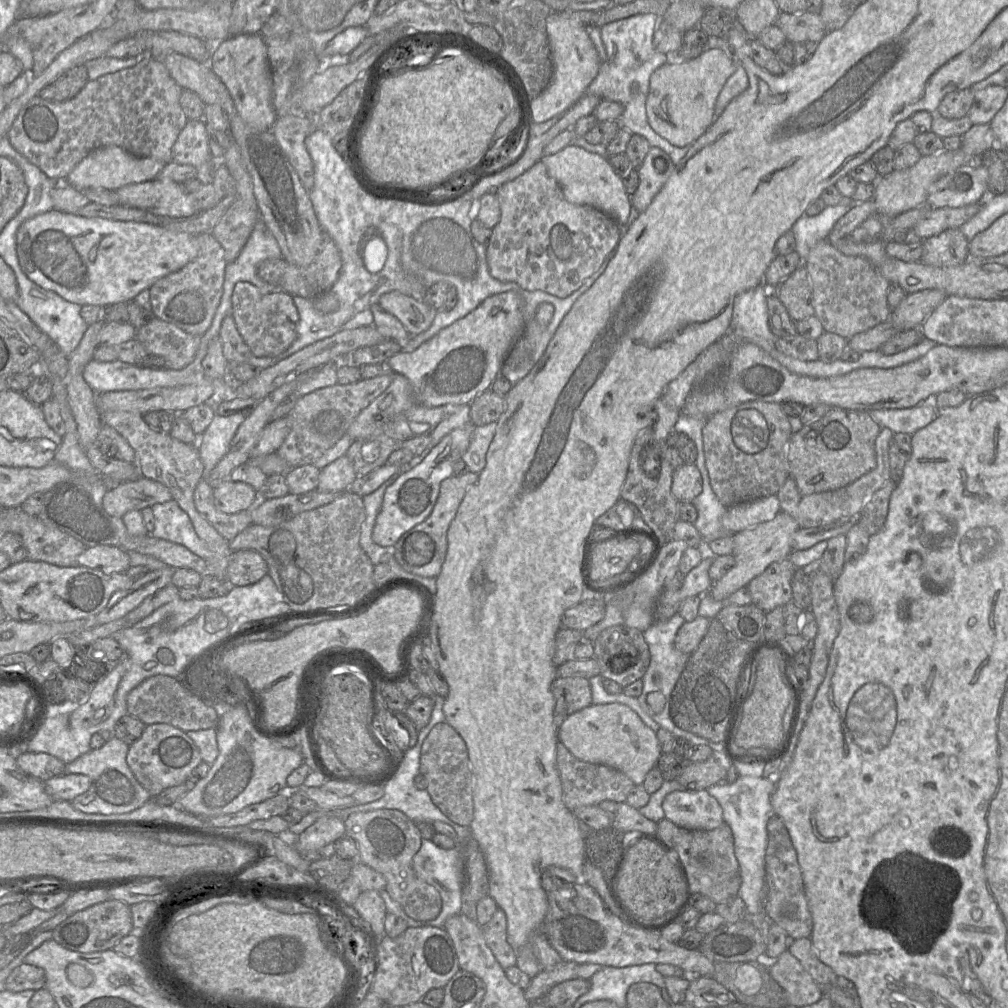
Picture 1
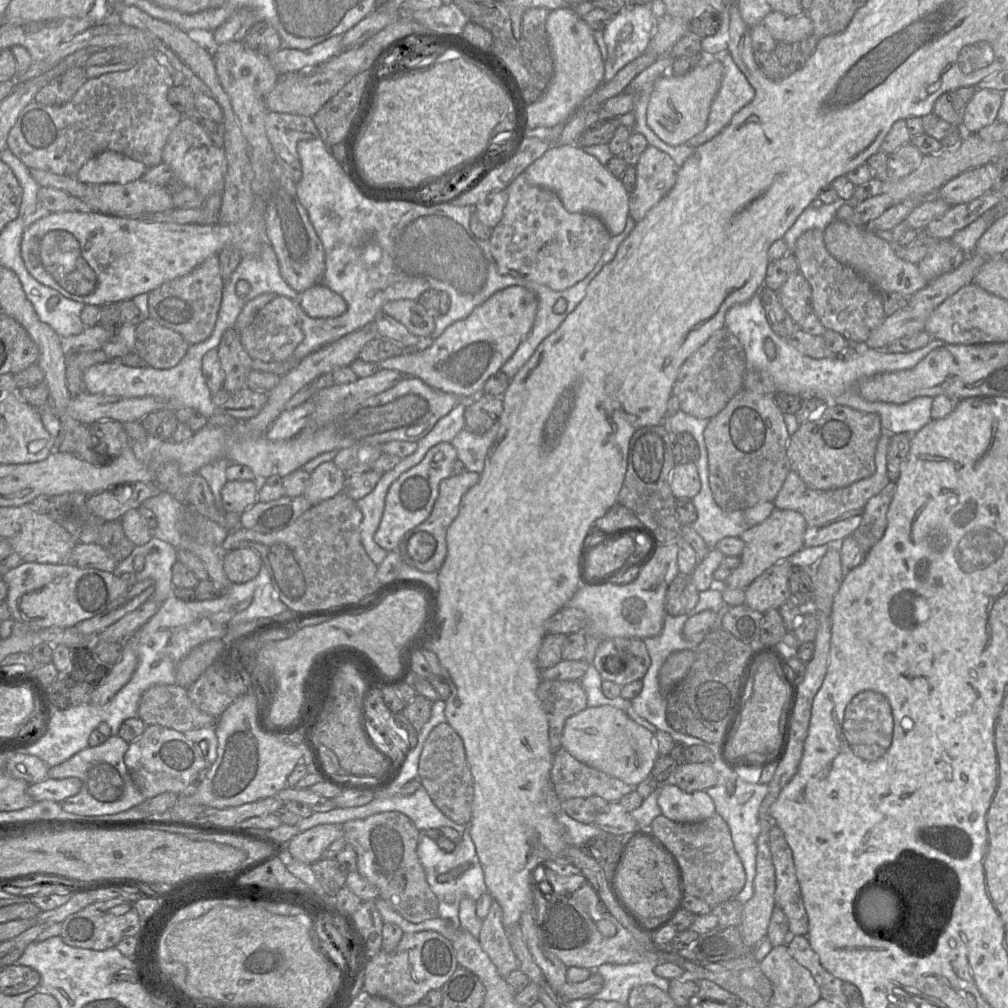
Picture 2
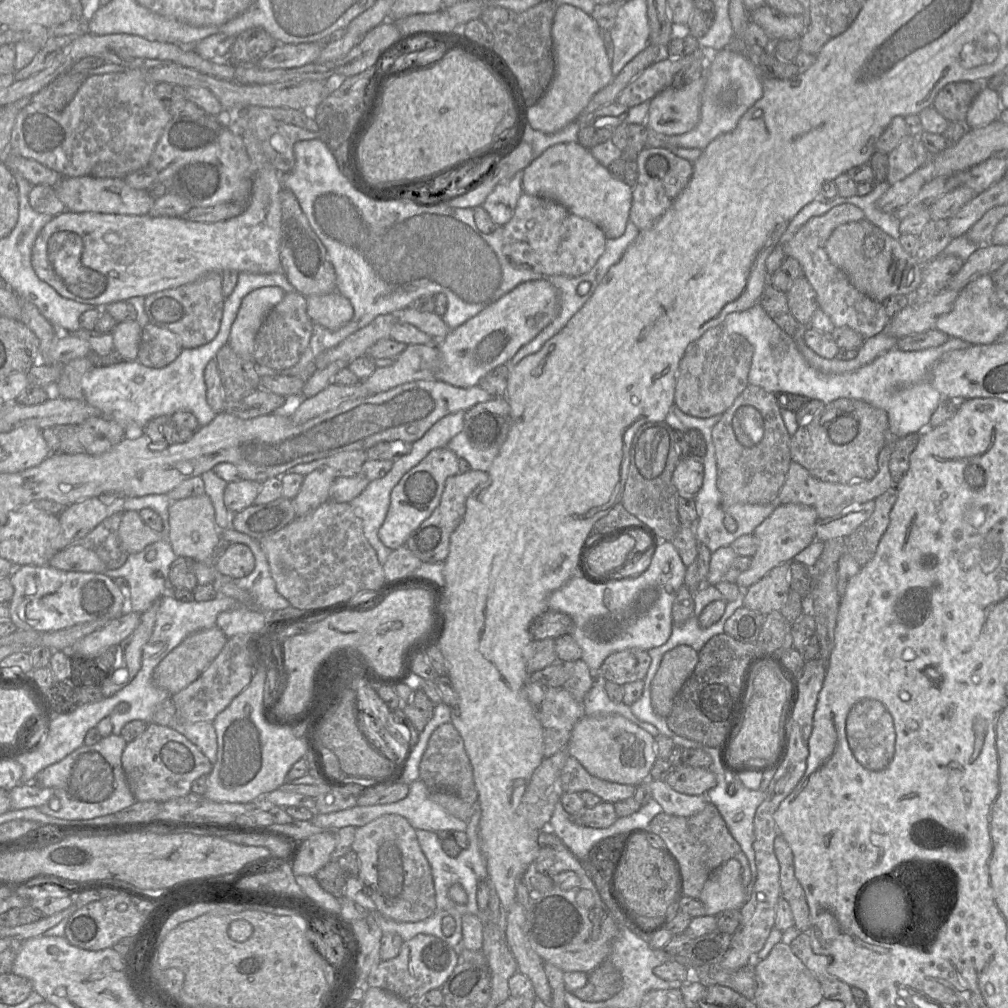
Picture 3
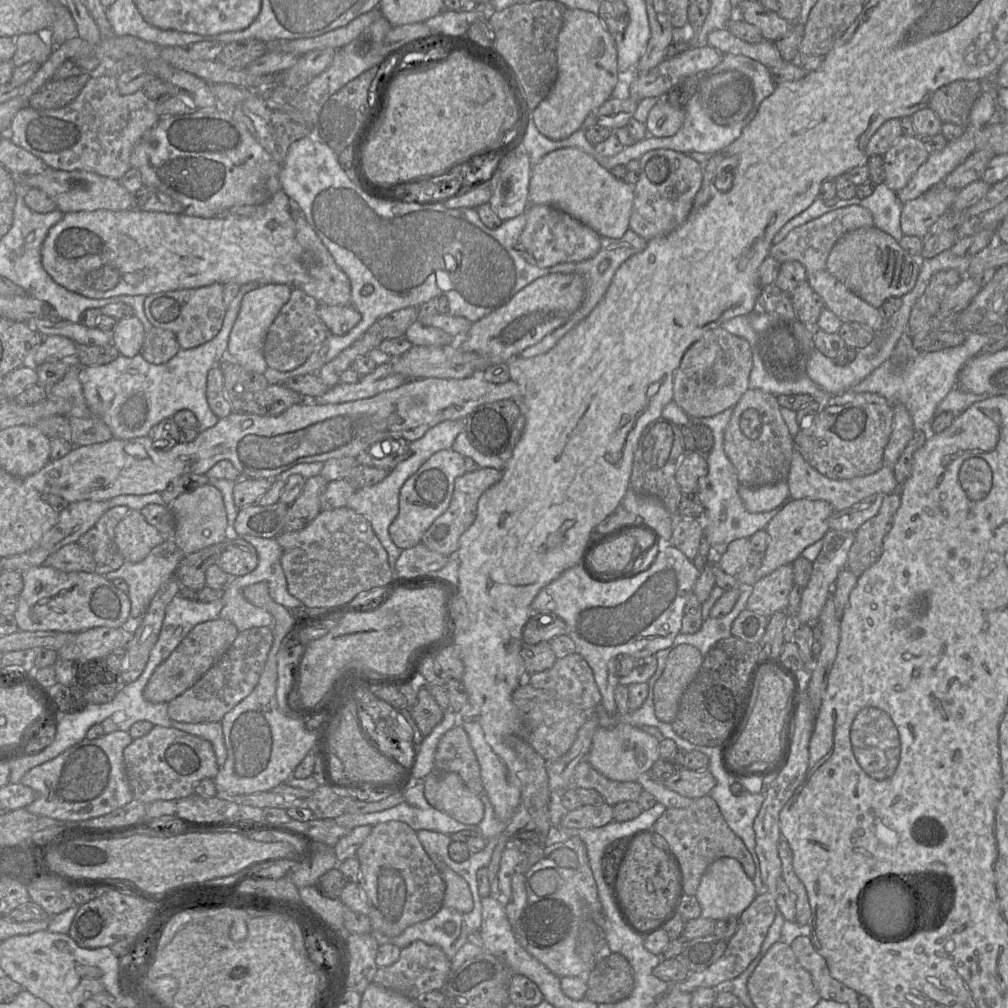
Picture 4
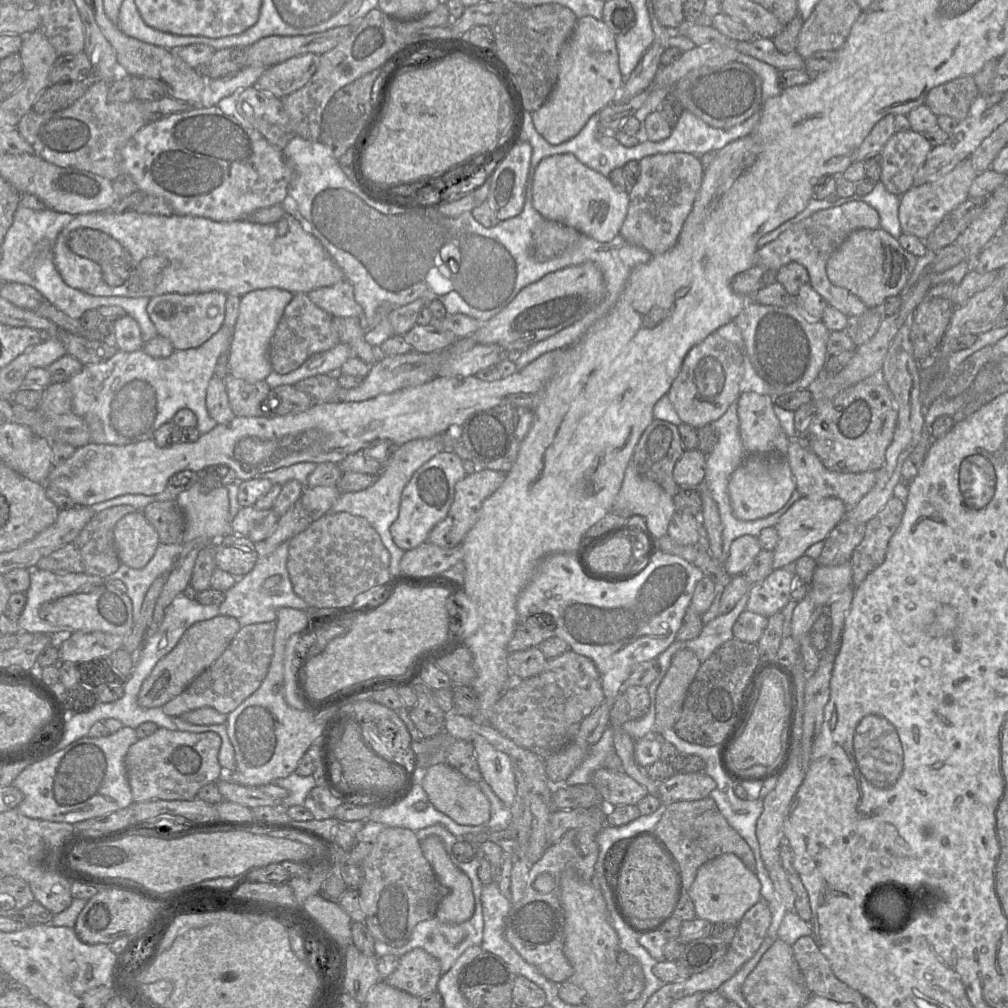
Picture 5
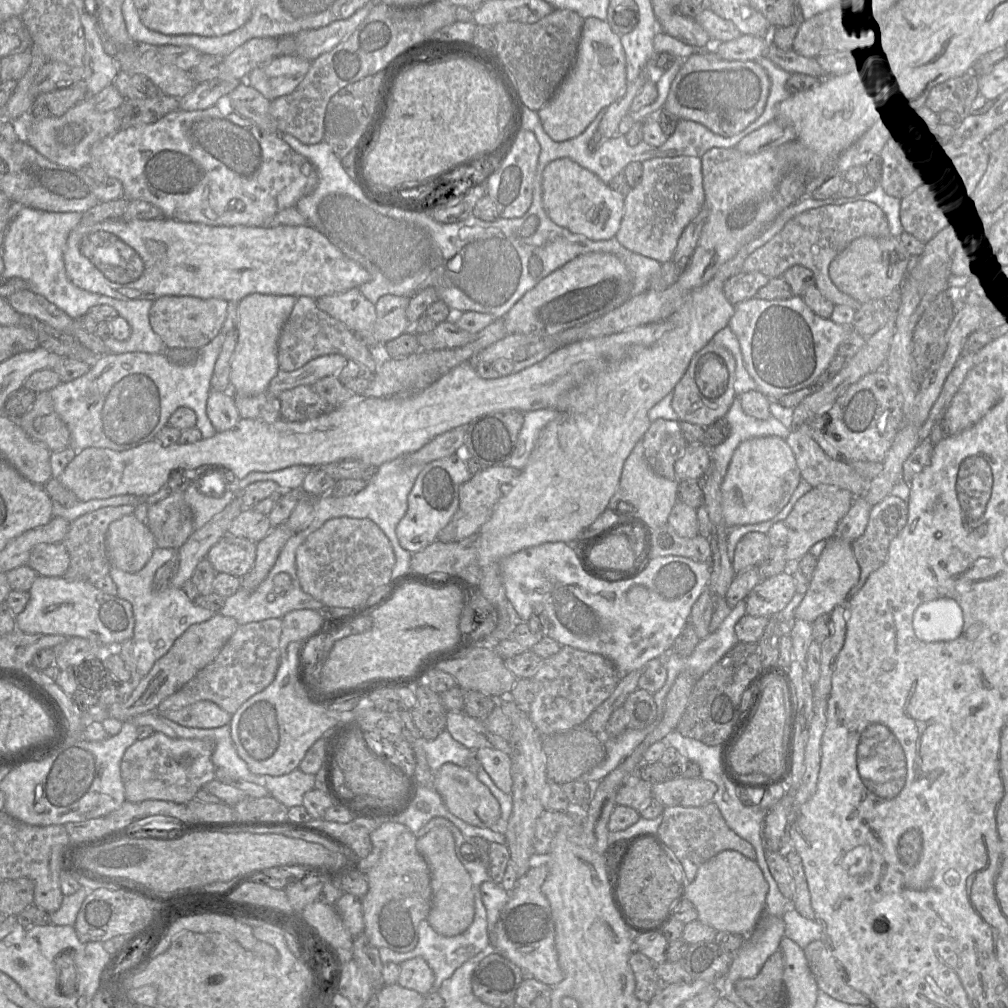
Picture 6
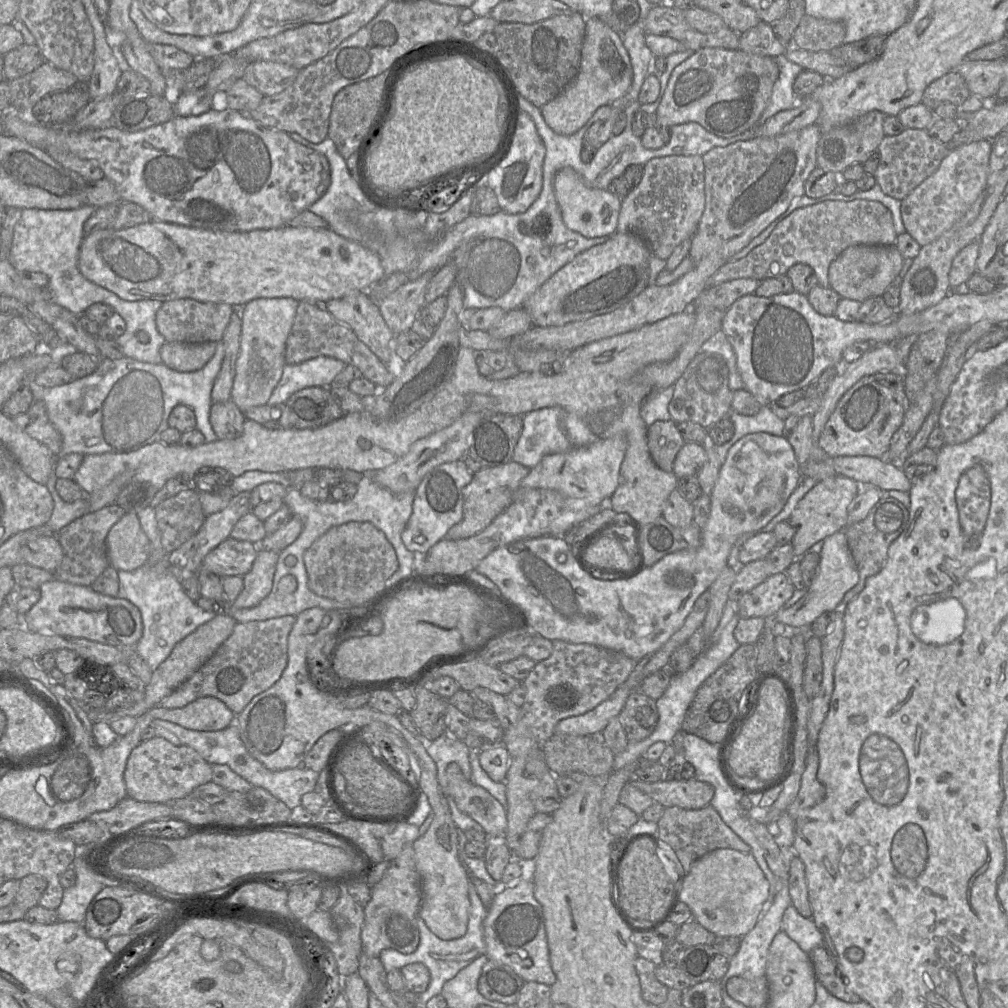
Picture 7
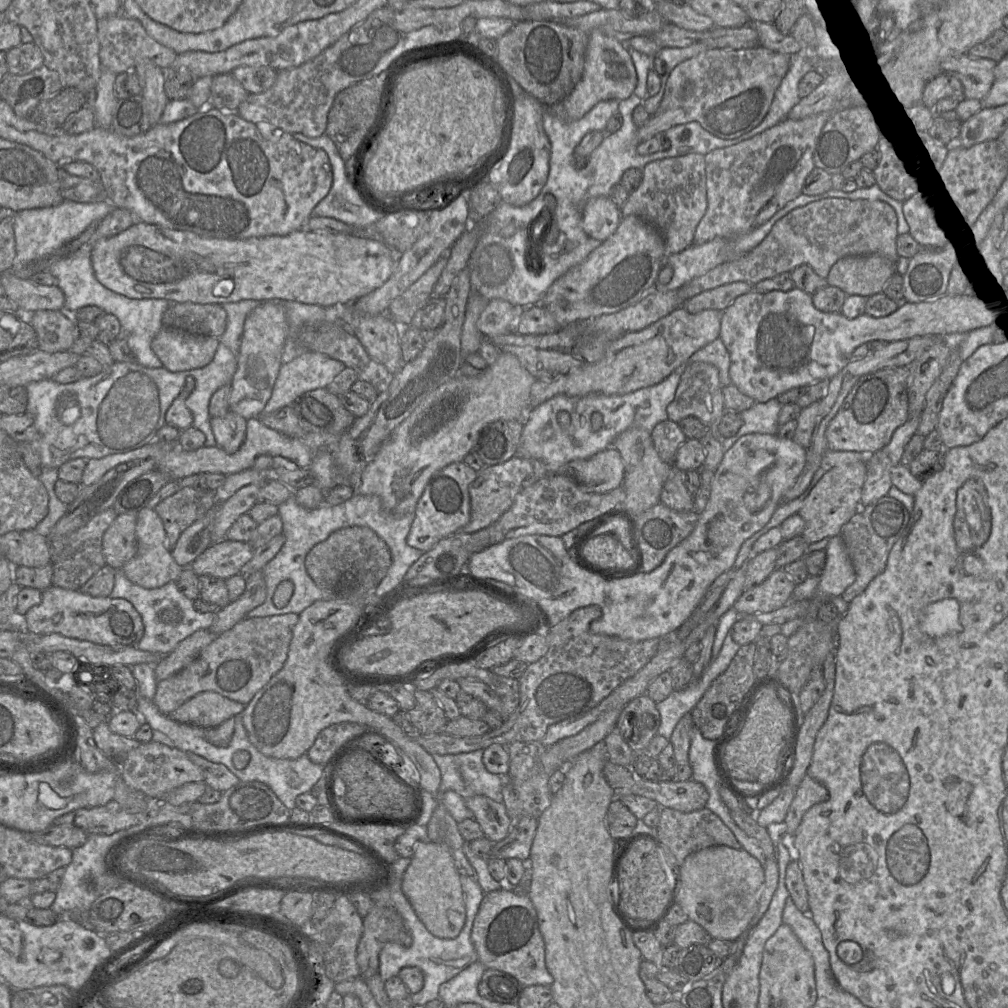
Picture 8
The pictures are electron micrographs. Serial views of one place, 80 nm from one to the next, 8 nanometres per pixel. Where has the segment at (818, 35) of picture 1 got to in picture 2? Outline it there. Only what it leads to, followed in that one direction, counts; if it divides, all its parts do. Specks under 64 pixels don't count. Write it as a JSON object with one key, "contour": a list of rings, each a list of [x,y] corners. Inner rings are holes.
{"contour":[[[772,10],[761,24],[770,31],[777,43],[784,42],[794,46],[813,32],[813,22],[806,13],[792,16]]]}

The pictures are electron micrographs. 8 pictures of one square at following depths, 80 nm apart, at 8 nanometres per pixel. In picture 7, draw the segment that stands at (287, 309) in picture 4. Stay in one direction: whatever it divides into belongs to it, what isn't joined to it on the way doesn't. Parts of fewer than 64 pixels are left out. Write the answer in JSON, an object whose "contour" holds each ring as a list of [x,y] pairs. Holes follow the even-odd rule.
{"contour":[[[300,301],[286,342],[285,362],[295,365],[319,356],[332,357],[355,366],[379,390],[386,388],[394,379],[394,366],[381,361],[349,326],[338,321],[322,304]]]}

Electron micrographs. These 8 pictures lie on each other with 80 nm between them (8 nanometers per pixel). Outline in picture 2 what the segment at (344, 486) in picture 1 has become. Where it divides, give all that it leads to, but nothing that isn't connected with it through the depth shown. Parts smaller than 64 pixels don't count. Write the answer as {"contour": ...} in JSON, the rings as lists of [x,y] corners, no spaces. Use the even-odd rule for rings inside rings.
{"contour":[[[333,461],[322,463],[310,473],[310,479],[303,495],[317,505],[343,491],[345,475]]]}

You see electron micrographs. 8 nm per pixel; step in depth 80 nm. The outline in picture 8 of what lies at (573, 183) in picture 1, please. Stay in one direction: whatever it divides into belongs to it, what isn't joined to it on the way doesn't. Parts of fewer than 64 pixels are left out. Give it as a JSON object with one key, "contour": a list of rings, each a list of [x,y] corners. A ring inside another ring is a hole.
{"contour":[[[608,196],[591,198],[582,209],[581,226],[585,233],[600,242],[611,236],[622,219],[620,209]]]}

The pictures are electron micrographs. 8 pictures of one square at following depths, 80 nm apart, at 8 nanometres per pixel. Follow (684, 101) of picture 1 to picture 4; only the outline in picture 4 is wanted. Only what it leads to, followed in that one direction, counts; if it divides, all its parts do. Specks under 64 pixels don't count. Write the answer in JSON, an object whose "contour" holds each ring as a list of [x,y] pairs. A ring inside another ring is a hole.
{"contour":[[[660,99],[650,110],[645,123],[648,136],[671,137],[681,128],[684,119],[684,108],[675,107],[665,99]]]}

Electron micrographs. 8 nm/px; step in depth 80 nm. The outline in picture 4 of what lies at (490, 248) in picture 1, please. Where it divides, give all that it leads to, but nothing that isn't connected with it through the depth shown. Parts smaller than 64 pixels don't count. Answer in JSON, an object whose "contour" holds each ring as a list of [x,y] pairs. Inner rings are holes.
{"contour":[[[529,204],[526,224],[517,243],[517,251],[540,268],[592,258],[600,249],[601,236],[569,214],[548,205]]]}

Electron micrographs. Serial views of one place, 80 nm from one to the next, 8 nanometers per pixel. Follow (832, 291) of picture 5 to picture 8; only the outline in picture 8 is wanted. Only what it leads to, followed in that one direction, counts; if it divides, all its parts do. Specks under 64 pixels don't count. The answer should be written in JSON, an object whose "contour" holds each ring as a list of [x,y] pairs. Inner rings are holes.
{"contour":[[[826,198],[795,208],[772,227],[768,235],[755,248],[731,262],[719,264],[704,275],[694,278],[680,287],[677,292],[681,303],[709,289],[733,282],[744,281],[753,286],[759,281],[772,278],[781,273],[790,273],[797,266],[807,264],[821,278],[827,278],[835,262],[847,256],[881,255],[892,262],[898,259],[896,240],[898,237],[897,216],[894,210],[878,200],[849,200]]]}

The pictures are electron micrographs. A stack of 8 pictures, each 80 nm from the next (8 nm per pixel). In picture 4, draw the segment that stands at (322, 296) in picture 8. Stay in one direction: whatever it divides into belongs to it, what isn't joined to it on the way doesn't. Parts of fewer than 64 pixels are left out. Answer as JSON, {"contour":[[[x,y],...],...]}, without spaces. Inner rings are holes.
{"contour":[[[281,189],[266,202],[257,206],[251,216],[203,218],[181,214],[166,214],[161,212],[147,212],[139,209],[126,211],[79,211],[66,213],[62,219],[50,228],[41,248],[41,263],[49,276],[65,289],[90,299],[106,299],[116,296],[148,296],[160,292],[195,289],[213,283],[234,283],[239,286],[257,282],[261,285],[287,284],[301,287],[310,280],[310,276],[301,263],[301,248],[296,241],[296,228],[293,212],[290,209],[290,198]]]}

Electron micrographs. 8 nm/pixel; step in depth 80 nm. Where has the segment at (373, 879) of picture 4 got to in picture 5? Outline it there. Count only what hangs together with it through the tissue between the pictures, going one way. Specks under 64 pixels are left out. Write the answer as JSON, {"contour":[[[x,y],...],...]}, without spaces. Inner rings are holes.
{"contour":[[[386,827],[378,836],[371,852],[362,862],[363,883],[359,888],[360,903],[365,913],[365,923],[375,940],[392,947],[402,947],[408,943],[414,927],[421,921],[436,916],[438,905],[448,893],[438,881],[430,863],[425,858],[421,841],[416,833],[407,828]]]}

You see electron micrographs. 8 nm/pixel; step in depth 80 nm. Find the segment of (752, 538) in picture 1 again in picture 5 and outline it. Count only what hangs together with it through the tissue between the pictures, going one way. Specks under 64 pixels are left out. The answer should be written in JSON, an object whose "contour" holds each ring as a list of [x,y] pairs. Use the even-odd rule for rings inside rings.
{"contour":[[[801,497],[780,517],[774,526],[778,543],[773,550],[773,568],[787,568],[803,556],[813,544],[824,541],[830,531],[844,519],[847,506],[835,497]]]}

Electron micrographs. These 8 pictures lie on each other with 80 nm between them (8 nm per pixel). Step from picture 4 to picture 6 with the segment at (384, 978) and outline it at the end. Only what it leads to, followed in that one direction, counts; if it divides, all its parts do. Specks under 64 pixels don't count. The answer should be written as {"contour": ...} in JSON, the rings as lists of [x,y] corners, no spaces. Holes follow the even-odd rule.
{"contour":[[[411,958],[400,964],[397,982],[400,986],[426,996],[431,991],[434,981],[434,972],[423,958]]]}

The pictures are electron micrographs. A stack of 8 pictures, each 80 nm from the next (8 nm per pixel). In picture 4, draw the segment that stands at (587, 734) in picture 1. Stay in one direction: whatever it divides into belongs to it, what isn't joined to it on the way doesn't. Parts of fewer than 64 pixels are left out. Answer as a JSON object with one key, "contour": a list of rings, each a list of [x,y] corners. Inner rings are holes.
{"contour":[[[618,723],[612,728],[598,727],[592,739],[592,745],[586,761],[606,778],[620,782],[635,782],[637,778],[648,772],[653,764],[660,759],[659,741],[642,729],[627,723]]]}

